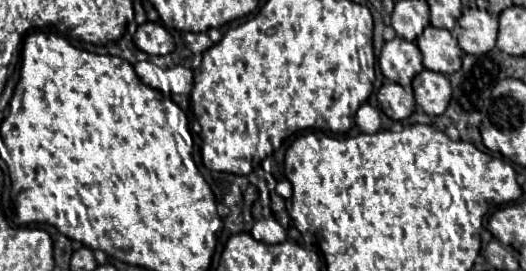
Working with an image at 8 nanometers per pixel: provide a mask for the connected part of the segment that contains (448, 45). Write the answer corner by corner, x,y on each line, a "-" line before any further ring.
427,27
417,39
417,47
423,53
423,65
429,71
451,75
459,71
463,49
457,45
457,39
447,29

